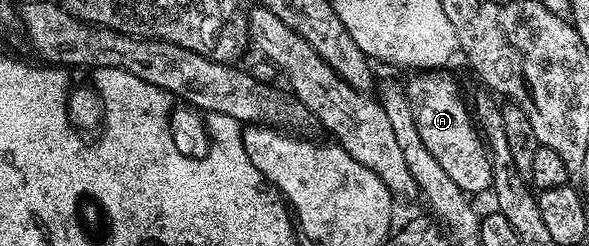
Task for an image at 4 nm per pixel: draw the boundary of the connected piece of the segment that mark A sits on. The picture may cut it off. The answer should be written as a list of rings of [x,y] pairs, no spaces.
[[[420,72],[406,82],[408,99],[412,101],[414,124],[418,124],[418,136],[426,144],[426,152],[442,164],[442,172],[458,184],[469,196],[487,191],[492,184],[492,160],[486,143],[474,121],[473,111],[464,103],[460,86],[448,72]]]

